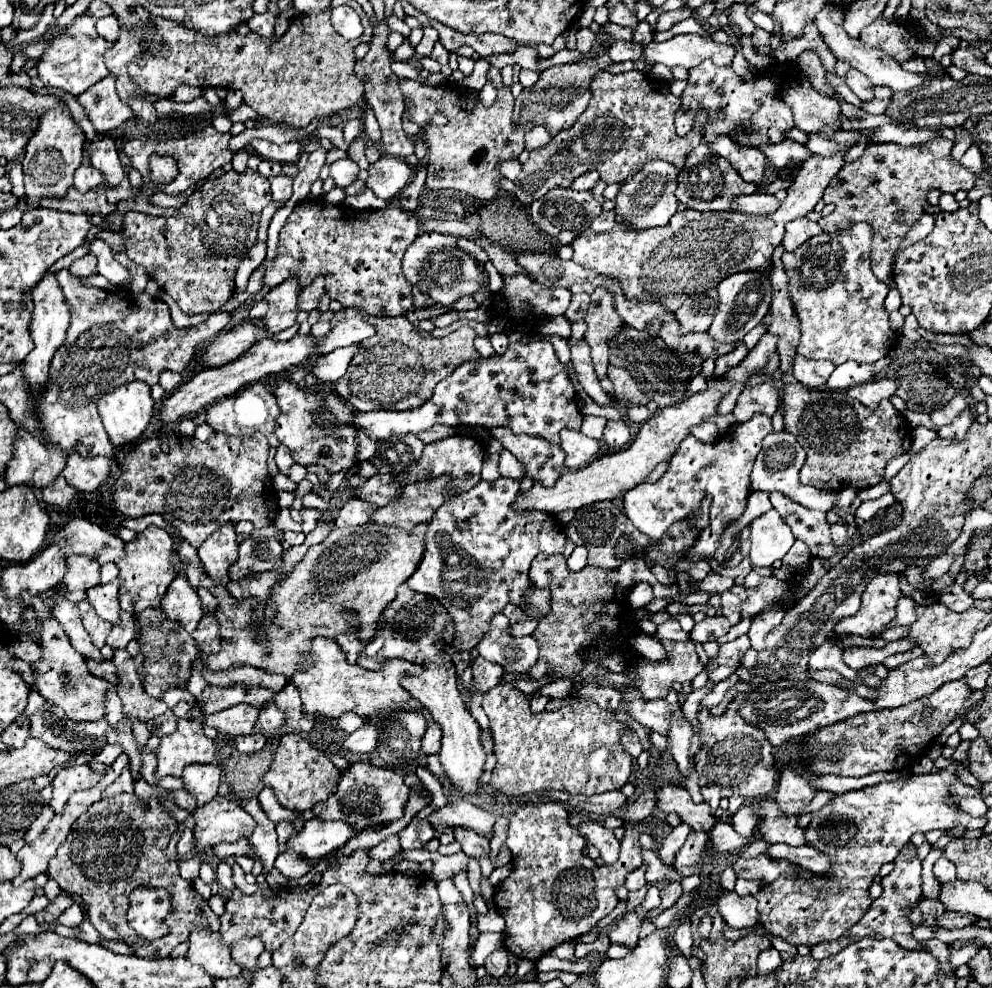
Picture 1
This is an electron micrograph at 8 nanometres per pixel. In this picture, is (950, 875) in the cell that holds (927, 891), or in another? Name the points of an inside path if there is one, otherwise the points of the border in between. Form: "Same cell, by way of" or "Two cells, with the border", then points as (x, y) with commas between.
Two cells, with the border (940, 885), (938, 885), (937, 879), (936, 877), (934, 877), (933, 868), (936, 864), (936, 861), (941, 856), (944, 855)

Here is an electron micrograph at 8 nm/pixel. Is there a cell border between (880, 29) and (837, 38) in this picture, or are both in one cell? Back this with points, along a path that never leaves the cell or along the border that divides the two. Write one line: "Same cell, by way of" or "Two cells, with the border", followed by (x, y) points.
Two cells, with the border (859, 38), (872, 47), (882, 49), (892, 59), (900, 63)

